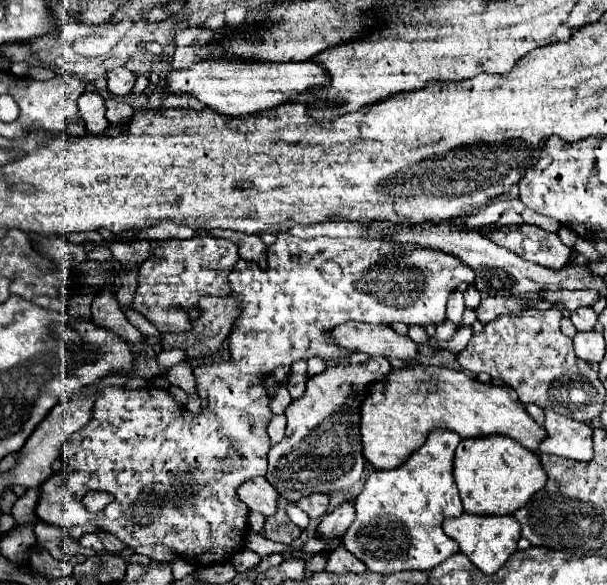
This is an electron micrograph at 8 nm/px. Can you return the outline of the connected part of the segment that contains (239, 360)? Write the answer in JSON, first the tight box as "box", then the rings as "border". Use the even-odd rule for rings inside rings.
{"box":[36,232,474,566],"border":[[[280,232],[276,244],[272,244],[268,248],[268,264],[266,268],[260,268],[256,262],[246,262],[246,260],[238,260],[232,268],[232,272],[228,274],[230,280],[230,294],[234,298],[238,298],[240,304],[240,316],[234,320],[234,332],[229,335],[229,352],[231,361],[220,362],[220,364],[210,364],[210,366],[198,366],[193,370],[196,380],[196,392],[202,399],[202,414],[192,414],[186,408],[178,406],[178,402],[162,388],[140,388],[140,390],[122,390],[118,386],[110,386],[106,388],[100,398],[94,402],[94,414],[90,418],[90,422],[86,426],[82,426],[78,432],[70,434],[64,442],[62,448],[62,458],[64,458],[64,468],[60,472],[56,472],[54,476],[50,476],[42,486],[40,486],[40,498],[38,498],[38,506],[36,506],[36,516],[46,522],[46,524],[54,524],[60,526],[62,530],[68,532],[68,536],[72,536],[74,540],[80,540],[82,534],[90,534],[90,532],[110,532],[114,534],[120,542],[124,542],[128,548],[138,548],[142,544],[166,544],[170,546],[178,556],[182,556],[188,562],[194,562],[198,566],[210,566],[214,562],[222,562],[232,558],[234,552],[238,552],[240,548],[244,548],[246,542],[246,524],[248,524],[248,510],[246,504],[242,504],[242,500],[236,494],[236,488],[254,478],[254,476],[264,476],[266,474],[266,454],[270,450],[270,440],[266,434],[266,422],[270,422],[272,418],[272,410],[268,408],[268,400],[270,394],[266,392],[264,386],[264,378],[266,372],[272,372],[276,366],[290,366],[292,362],[308,356],[318,356],[322,360],[338,360],[344,356],[350,356],[352,352],[338,346],[332,336],[330,330],[344,324],[344,322],[370,322],[370,324],[394,324],[394,322],[406,322],[406,324],[442,324],[446,320],[446,302],[448,296],[456,290],[458,284],[462,282],[474,282],[474,274],[468,266],[462,266],[462,262],[458,262],[458,258],[450,256],[450,254],[434,254],[434,250],[418,250],[418,246],[390,246],[390,242],[380,242],[380,240],[370,240],[370,238],[312,238],[312,240],[302,240],[302,238],[294,238],[290,232]],[[188,478],[208,478],[208,484],[200,484],[196,488],[188,486]],[[90,490],[102,490],[114,496],[114,502],[110,502],[104,510],[100,512],[88,512],[86,506],[82,504],[82,494],[88,494]]]}

